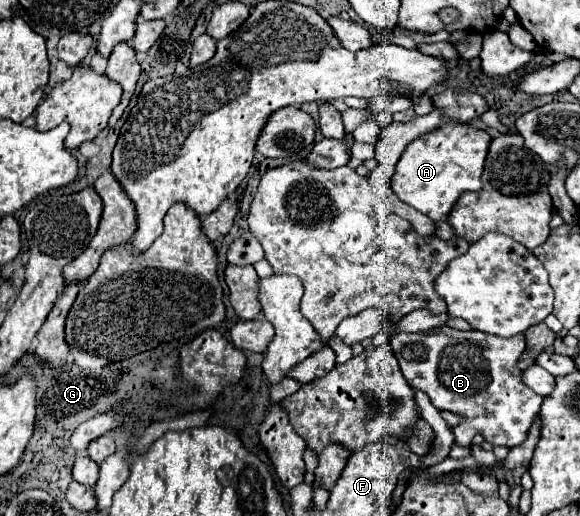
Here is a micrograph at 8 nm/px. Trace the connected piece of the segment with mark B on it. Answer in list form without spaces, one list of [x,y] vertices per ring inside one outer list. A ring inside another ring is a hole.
[[[441,326],[431,332],[395,334],[391,336],[391,346],[405,380],[415,390],[423,390],[435,408],[463,418],[453,428],[455,440],[461,446],[469,446],[475,434],[481,434],[493,446],[515,448],[523,444],[543,402],[539,394],[521,382],[517,360],[525,350],[523,334],[499,338],[477,330],[461,332]]]

